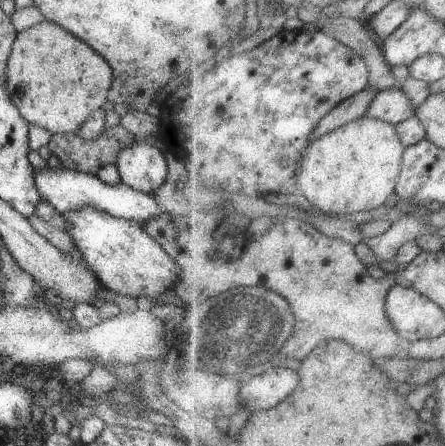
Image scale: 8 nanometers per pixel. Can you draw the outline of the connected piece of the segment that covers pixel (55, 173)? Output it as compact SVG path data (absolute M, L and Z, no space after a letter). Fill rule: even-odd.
M62 166L33 168L33 179L41 200L54 206L58 213L63 214L85 206L93 206L101 208L113 217L134 221L140 226L150 219L168 214L152 195L137 191L122 181L115 185L106 184L98 178L98 175L70 170Z

